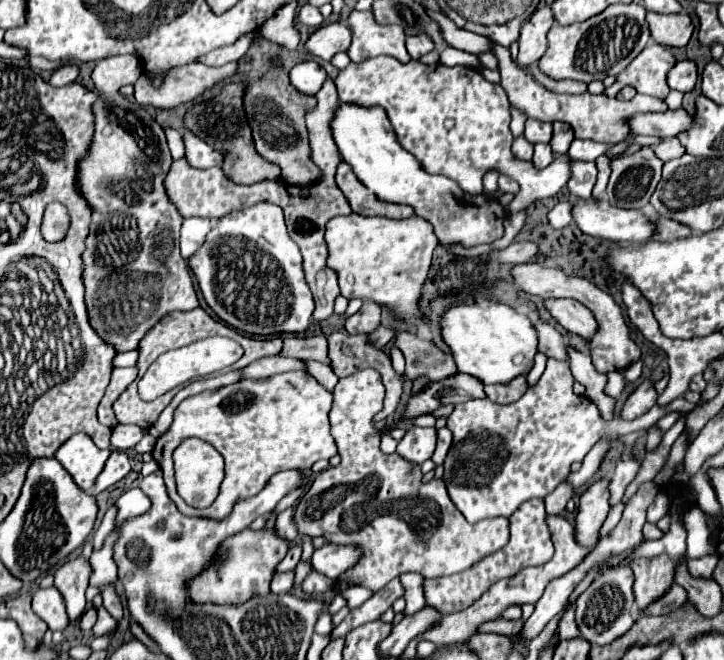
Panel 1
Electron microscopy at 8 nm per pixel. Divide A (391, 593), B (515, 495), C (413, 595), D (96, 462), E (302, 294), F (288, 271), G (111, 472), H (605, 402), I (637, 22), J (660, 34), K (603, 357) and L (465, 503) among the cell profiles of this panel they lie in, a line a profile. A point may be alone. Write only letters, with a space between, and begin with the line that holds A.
A
B L
C
D
E F
G
H
I
J
K

